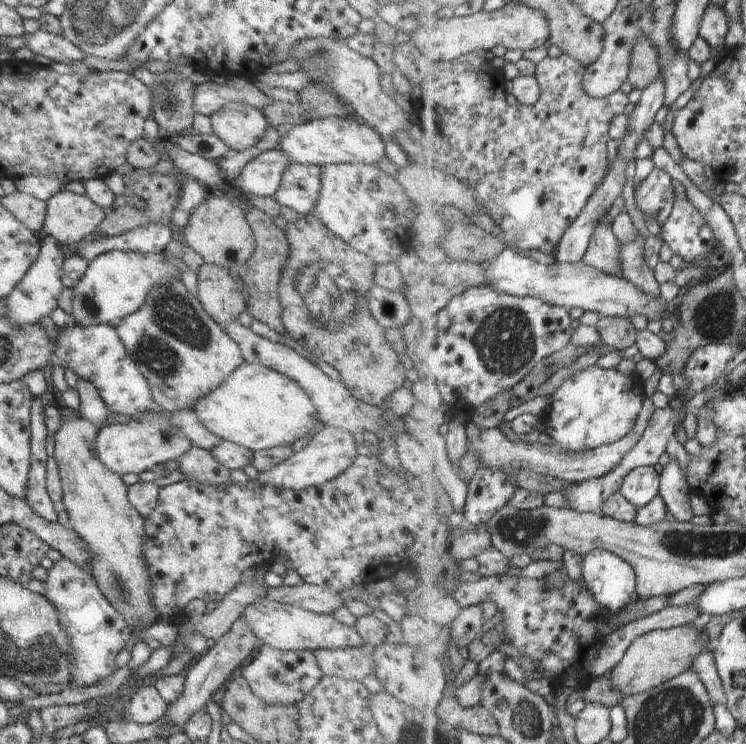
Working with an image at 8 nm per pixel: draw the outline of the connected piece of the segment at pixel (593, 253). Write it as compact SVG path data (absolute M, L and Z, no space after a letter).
M606 215L596 228L585 262L607 274L624 277L622 260L620 260L622 243L612 230L613 222L610 218Z

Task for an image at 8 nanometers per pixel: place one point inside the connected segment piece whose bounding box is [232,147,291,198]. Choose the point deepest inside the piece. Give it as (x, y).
(262, 176)

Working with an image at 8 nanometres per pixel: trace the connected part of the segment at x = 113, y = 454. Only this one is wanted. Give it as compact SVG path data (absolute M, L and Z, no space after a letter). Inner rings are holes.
M168 411L162 414L150 414L140 418L138 422L128 422L128 424L112 424L100 427L94 442L98 460L114 474L121 477L124 474L136 474L154 471L158 465L165 464L168 460L176 461L182 454L186 454L192 447L190 440L182 434L180 428L168 424Z

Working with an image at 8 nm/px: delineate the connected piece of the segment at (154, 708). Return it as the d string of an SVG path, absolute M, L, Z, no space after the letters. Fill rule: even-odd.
M144 682L144 688L131 691L130 702L124 710L126 719L138 726L156 722L165 716L167 704L162 700L156 688L150 682Z

